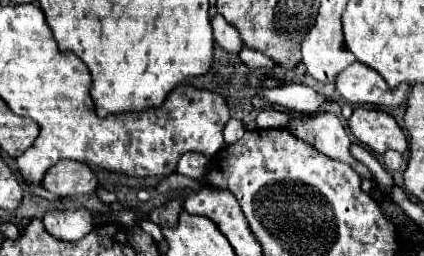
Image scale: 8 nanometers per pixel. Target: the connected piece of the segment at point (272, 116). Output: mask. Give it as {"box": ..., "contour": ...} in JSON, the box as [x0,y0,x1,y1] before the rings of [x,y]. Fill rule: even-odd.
{"box":[255,109,289,129],"contour":[[[265,109],[257,115],[255,123],[259,129],[277,129],[277,127],[287,127],[289,117],[277,109]]]}

